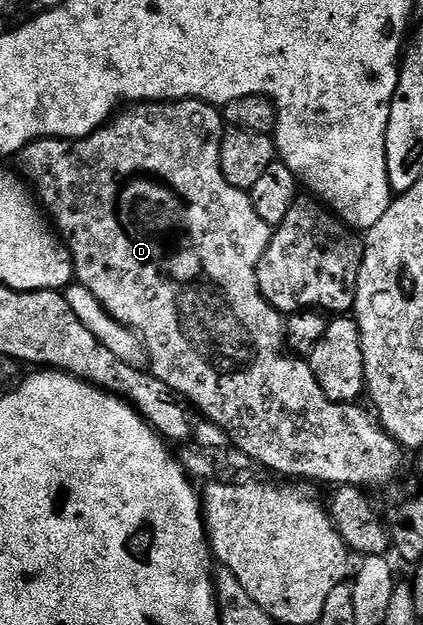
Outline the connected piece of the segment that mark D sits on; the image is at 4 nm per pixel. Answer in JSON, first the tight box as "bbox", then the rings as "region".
{"bbox":[18,101,405,491],"region":[[[206,101],[132,103],[121,108],[111,120],[94,130],[89,137],[73,141],[45,137],[42,141],[32,141],[18,154],[21,169],[19,172],[23,180],[34,190],[39,204],[46,210],[55,232],[68,246],[75,280],[82,287],[86,287],[86,291],[90,291],[90,295],[94,295],[98,303],[102,303],[102,307],[115,321],[140,336],[144,342],[146,361],[152,374],[162,379],[162,383],[174,387],[174,391],[178,391],[178,395],[186,398],[189,406],[199,416],[218,423],[218,427],[226,431],[233,446],[250,455],[260,469],[281,473],[284,476],[281,478],[284,479],[299,479],[304,483],[325,481],[328,487],[352,485],[356,489],[365,491],[384,489],[387,485],[395,483],[396,476],[404,465],[405,450],[384,431],[384,428],[378,424],[377,418],[367,408],[359,409],[361,406],[356,403],[343,405],[326,399],[322,387],[318,387],[318,379],[314,379],[314,371],[309,367],[307,360],[285,352],[285,318],[261,295],[256,278],[256,268],[270,243],[274,229],[273,226],[262,223],[262,219],[258,219],[258,211],[254,211],[254,203],[245,190],[230,187],[230,183],[226,183],[226,175],[222,175],[220,166],[220,148],[225,132],[226,126],[221,110]]]}

